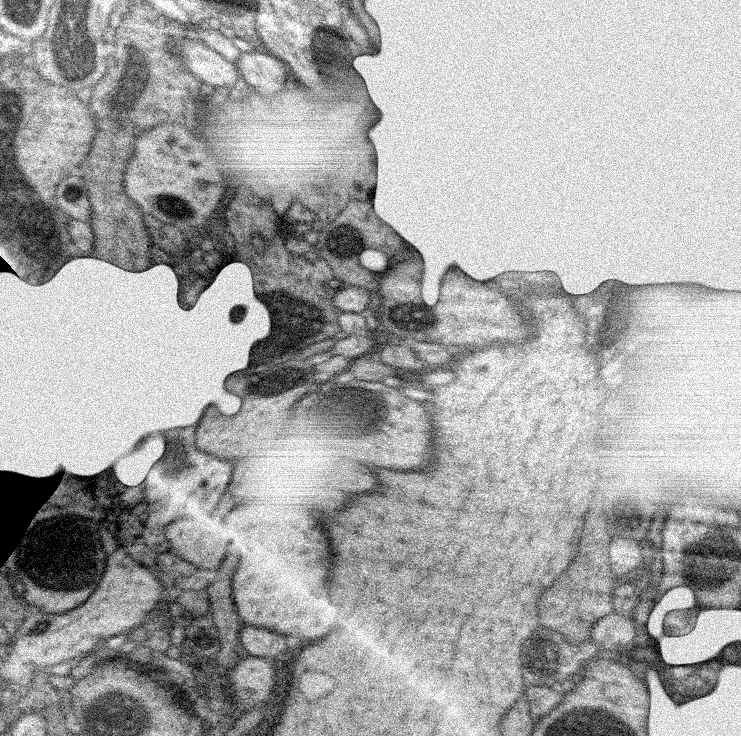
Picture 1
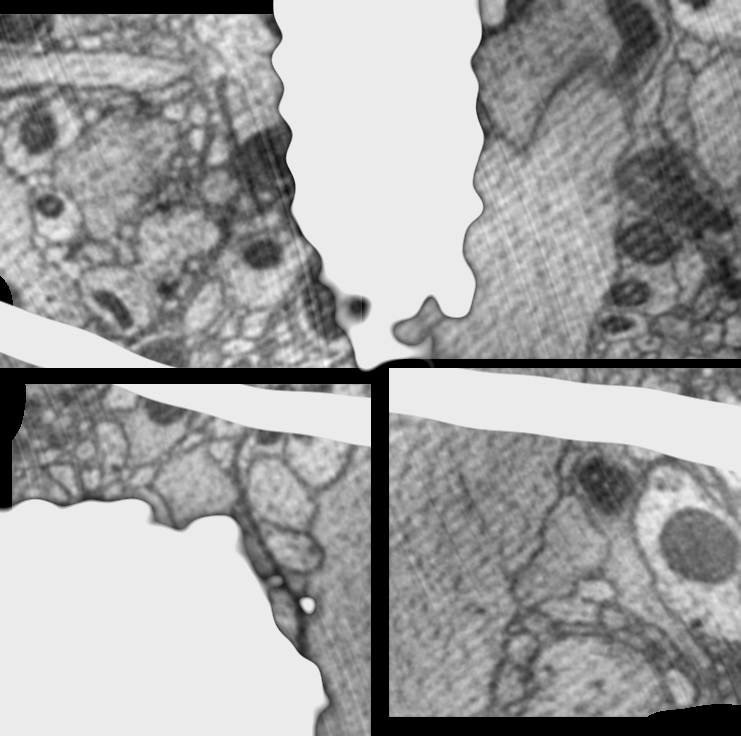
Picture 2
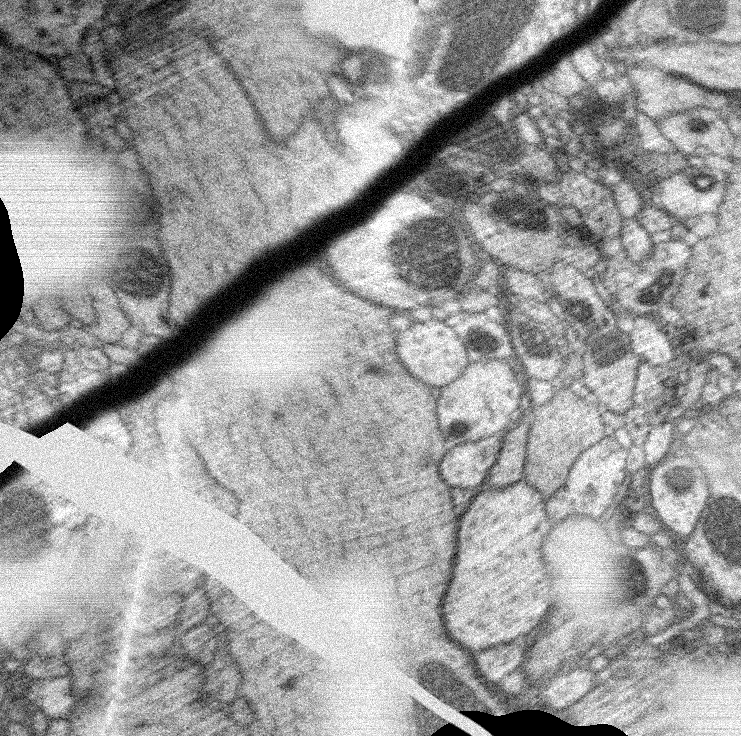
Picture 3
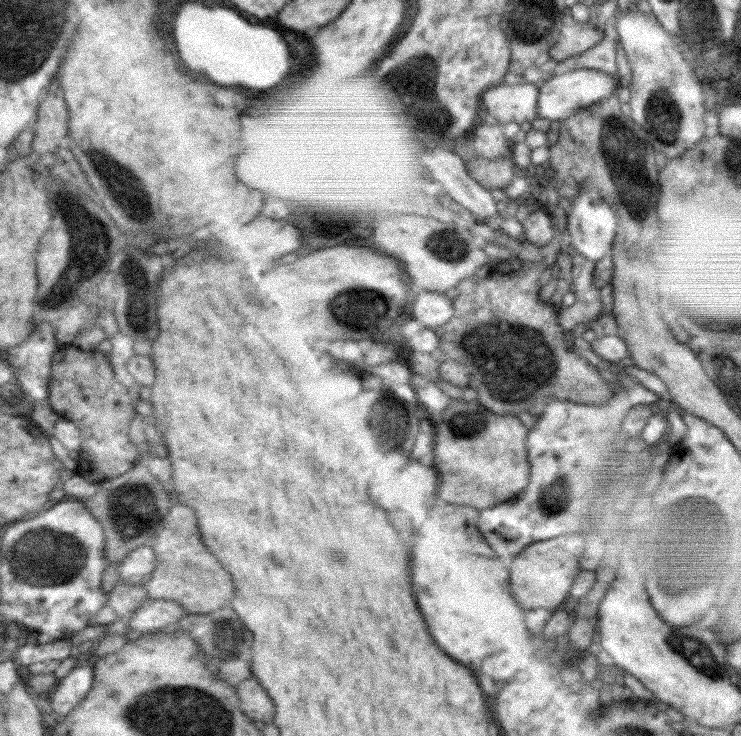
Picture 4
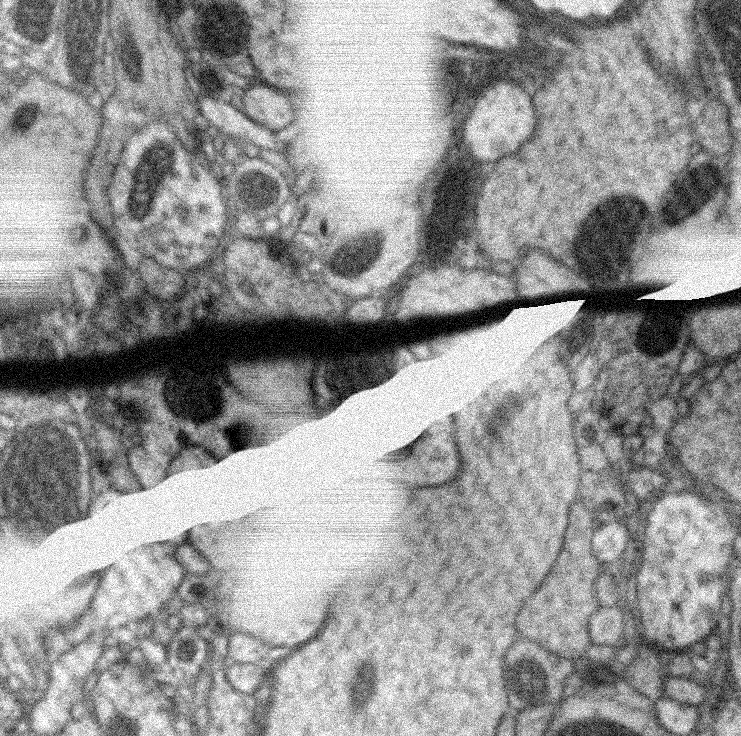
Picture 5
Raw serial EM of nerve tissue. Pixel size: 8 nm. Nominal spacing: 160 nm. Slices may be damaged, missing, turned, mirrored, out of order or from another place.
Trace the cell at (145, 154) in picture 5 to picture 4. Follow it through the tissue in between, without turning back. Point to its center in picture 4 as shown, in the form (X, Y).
(591, 226)

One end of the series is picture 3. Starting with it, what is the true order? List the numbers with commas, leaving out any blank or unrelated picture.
3, 2, 4, 1, 5

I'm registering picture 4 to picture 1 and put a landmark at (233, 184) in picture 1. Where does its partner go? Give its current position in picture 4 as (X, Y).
(537, 213)

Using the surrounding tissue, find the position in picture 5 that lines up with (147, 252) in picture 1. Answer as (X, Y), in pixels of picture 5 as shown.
(130, 294)

